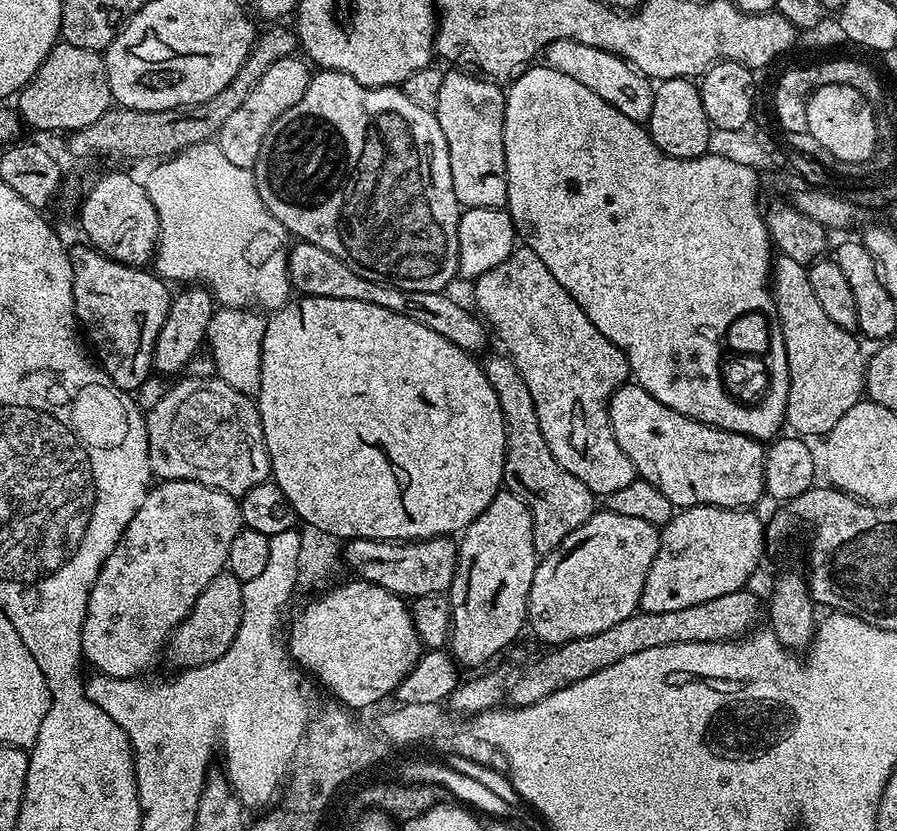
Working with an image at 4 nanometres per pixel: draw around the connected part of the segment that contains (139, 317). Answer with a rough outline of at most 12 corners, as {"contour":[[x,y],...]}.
{"contour":[[70,248],[77,325],[112,385],[153,371],[169,285]]}

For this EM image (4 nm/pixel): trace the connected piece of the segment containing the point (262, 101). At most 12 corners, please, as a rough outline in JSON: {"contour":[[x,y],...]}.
{"contour":[[293,54],[258,78],[218,137],[249,170],[270,126],[313,77]]}

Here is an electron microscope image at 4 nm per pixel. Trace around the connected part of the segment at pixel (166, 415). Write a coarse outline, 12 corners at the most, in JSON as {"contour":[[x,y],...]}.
{"contour":[[186,376],[145,417],[161,481],[269,479],[255,399]]}

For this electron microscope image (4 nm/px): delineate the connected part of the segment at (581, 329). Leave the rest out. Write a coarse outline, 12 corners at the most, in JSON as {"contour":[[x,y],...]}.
{"contour":[[526,246],[474,282],[542,438],[597,497],[637,479],[628,360]]}

